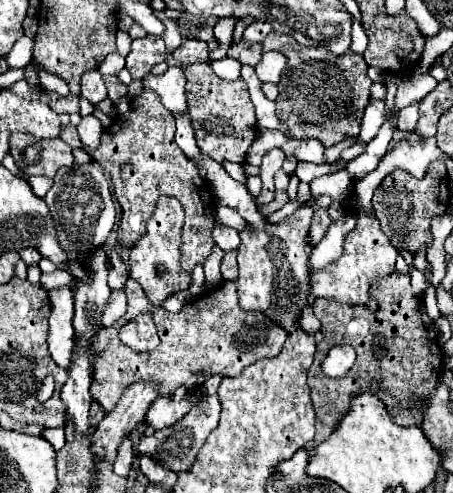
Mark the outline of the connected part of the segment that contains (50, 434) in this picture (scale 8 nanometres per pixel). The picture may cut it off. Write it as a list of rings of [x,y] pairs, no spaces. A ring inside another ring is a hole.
[[[59,427],[59,429],[43,429],[41,437],[45,437],[53,445],[55,451],[59,451],[65,445],[65,431],[63,431],[63,427]]]

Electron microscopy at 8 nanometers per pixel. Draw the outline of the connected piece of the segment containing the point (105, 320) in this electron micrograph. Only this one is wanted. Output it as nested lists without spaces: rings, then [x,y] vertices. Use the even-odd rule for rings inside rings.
[[[125,291],[111,293],[111,297],[109,297],[109,301],[105,303],[105,309],[103,309],[103,313],[101,313],[101,327],[111,327],[125,311],[127,311]]]

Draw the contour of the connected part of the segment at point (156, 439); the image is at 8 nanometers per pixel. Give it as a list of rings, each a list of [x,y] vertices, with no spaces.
[[[205,395],[183,419],[179,419],[171,427],[165,427],[165,429],[155,431],[151,435],[143,435],[141,443],[139,443],[141,455],[149,455],[149,457],[157,459],[157,463],[161,463],[163,467],[169,467],[175,473],[181,473],[181,471],[189,469],[193,465],[193,459],[197,457],[199,449],[203,447],[205,439],[217,427],[219,413],[221,413],[219,397],[217,395]]]

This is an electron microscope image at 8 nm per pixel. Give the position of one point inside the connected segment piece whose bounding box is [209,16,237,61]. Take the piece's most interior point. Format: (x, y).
(223, 30)

